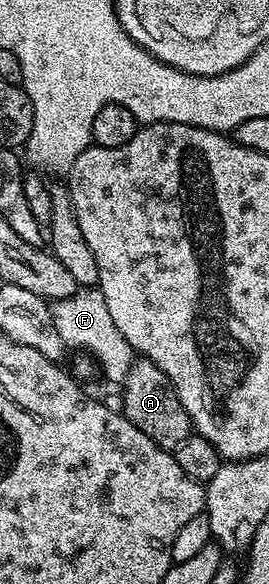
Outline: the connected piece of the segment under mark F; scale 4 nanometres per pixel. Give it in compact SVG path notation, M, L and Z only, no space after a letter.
M81 288L71 298L52 301L49 309L51 328L57 331L57 336L65 344L77 348L73 350L87 350L92 356L96 367L109 380L114 380L117 386L124 385L127 374L131 370L135 353L131 342L123 338L119 326L115 326L111 313L107 311L107 298L103 298L100 288Z

